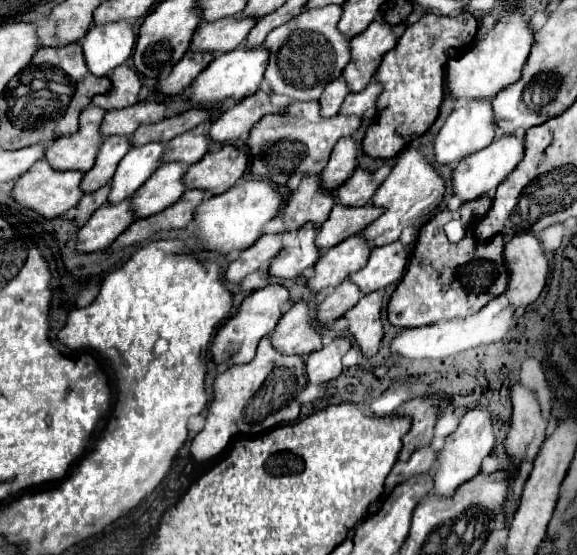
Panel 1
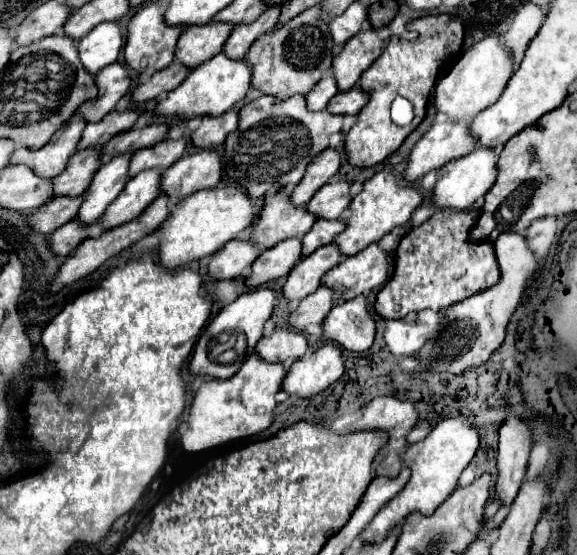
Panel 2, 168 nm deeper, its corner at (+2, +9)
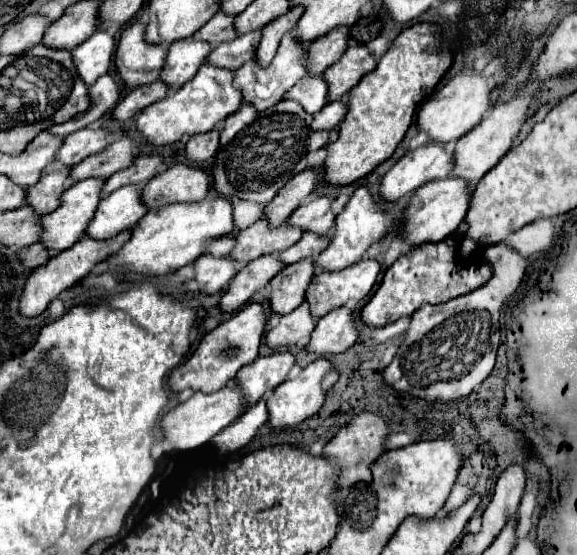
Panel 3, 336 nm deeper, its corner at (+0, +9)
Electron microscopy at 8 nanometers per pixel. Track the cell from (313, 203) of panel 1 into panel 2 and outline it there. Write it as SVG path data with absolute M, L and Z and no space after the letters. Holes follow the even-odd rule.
M280 191L274 197L266 197L250 239L252 243L262 245L262 249L270 249L284 239L304 237L314 221L316 217L312 213L308 213L304 207L294 207L290 197Z

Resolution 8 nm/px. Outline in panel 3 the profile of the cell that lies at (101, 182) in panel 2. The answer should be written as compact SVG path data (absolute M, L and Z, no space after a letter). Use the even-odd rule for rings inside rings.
M90 177L74 183L62 199L62 207L46 215L46 235L40 241L50 243L50 247L64 251L84 237L98 203L102 201L104 177Z

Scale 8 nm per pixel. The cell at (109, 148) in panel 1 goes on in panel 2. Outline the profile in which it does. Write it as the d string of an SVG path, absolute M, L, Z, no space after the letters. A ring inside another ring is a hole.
M98 149L76 151L62 175L56 175L52 179L52 189L56 191L56 195L82 195L88 189L92 175L98 171L100 163L102 159Z

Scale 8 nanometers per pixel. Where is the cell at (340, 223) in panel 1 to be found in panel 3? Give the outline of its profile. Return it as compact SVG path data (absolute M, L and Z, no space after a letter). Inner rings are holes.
M306 231L294 247L280 253L280 259L284 265L298 263L306 257L318 257L320 251L324 251L328 245L330 245L330 235L318 235L318 233Z

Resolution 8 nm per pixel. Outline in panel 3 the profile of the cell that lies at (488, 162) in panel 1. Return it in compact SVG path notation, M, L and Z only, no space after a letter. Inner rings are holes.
M462 177L436 179L416 189L408 209L404 211L406 221L402 233L408 239L408 243L414 247L414 245L422 245L422 241L432 241L432 243L444 241L462 225L470 207L470 197L472 197L472 187Z

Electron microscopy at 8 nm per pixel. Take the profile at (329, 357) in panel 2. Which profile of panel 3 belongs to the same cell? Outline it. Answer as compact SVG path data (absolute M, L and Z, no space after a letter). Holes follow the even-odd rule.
M316 359L312 361L308 367L304 367L300 371L298 377L294 379L286 379L284 383L280 383L274 393L270 395L270 401L266 399L266 407L268 407L268 413L270 413L270 419L268 423L276 429L282 429L282 427L290 427L290 425L296 425L308 417L312 417L314 413L320 411L320 407L324 405L326 401L326 395L328 391L322 387L322 381L328 373L332 373L336 367L332 361L328 359Z

